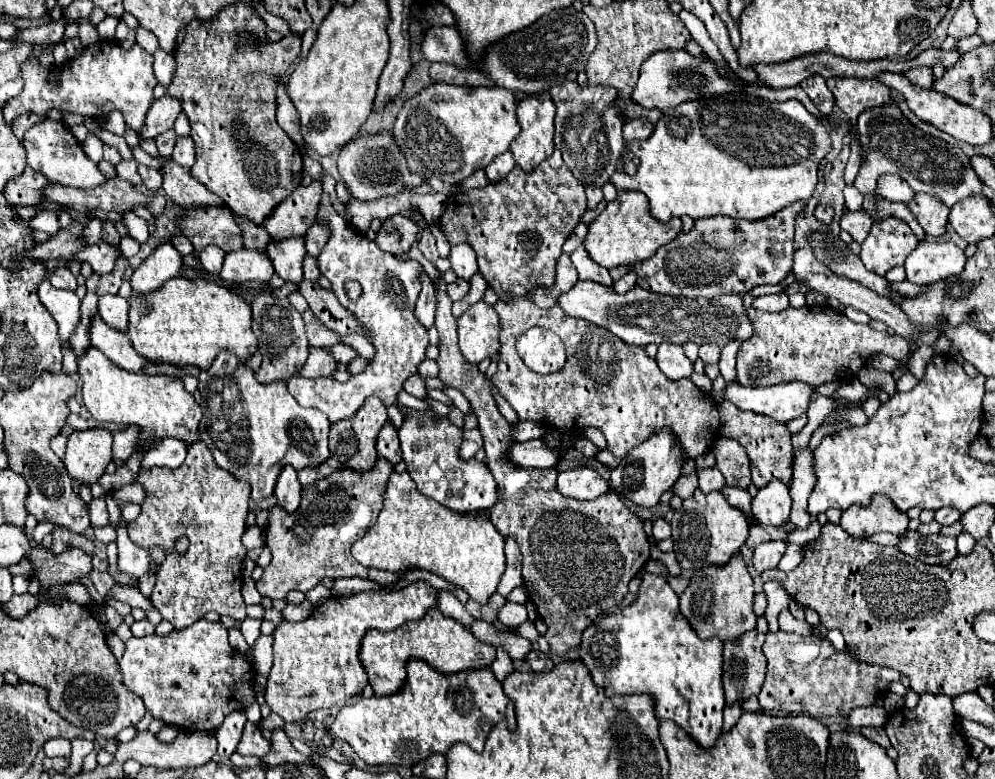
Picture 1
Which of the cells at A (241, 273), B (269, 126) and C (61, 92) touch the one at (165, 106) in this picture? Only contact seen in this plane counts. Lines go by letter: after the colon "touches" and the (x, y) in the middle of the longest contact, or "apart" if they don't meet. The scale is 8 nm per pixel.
A: apart
B: touches (177, 98)
C: touches (147, 115)

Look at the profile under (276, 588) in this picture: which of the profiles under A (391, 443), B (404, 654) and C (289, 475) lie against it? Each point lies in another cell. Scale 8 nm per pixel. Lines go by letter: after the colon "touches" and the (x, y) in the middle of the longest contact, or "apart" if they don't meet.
A: touches (388, 459)
B: apart
C: touches (297, 507)

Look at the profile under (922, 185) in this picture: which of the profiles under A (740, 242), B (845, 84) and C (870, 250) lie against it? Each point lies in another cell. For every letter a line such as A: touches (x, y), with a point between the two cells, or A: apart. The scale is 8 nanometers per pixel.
A: apart
B: touches (872, 108)
C: apart

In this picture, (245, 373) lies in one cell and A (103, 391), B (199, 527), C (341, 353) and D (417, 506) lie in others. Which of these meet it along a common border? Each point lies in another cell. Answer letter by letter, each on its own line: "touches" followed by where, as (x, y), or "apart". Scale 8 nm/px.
A: touches (199, 423)
B: touches (228, 470)
C: apart
D: apart

